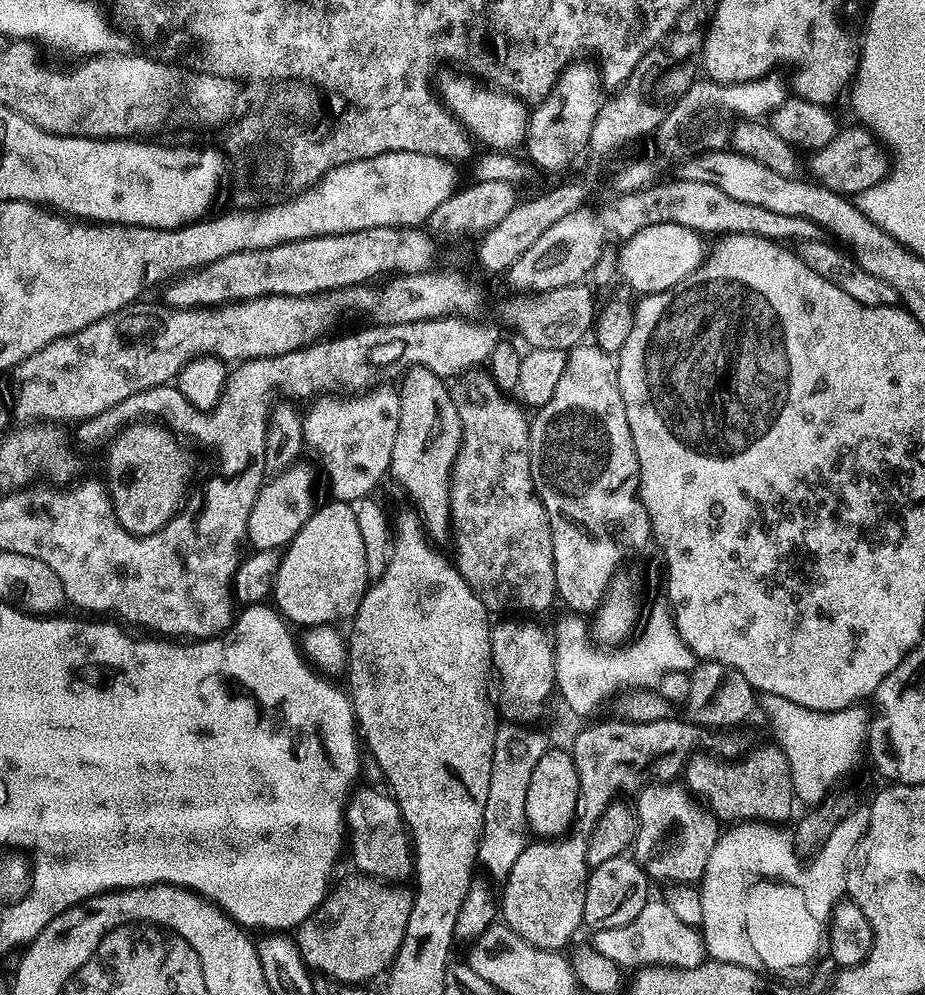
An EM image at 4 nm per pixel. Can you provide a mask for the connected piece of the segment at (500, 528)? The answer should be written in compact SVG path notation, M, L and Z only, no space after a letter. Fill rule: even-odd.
M465 374L451 385L452 401L462 426L460 449L452 467L450 514L451 543L456 543L454 563L460 576L478 594L489 613L536 614L544 612L557 599L554 578L554 550L550 522L542 502L536 497L528 457L529 417L515 399L506 400L491 375Z

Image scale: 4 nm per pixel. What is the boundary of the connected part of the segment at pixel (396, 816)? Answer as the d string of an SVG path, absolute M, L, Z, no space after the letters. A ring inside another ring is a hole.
M359 787L353 791L346 809L350 831L350 852L357 873L383 880L393 886L414 876L414 847L402 810L387 791Z

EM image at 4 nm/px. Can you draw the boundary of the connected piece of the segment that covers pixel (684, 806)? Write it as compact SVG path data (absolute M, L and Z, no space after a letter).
M676 782L649 784L635 797L636 842L634 859L648 875L649 881L665 880L665 885L695 885L703 880L706 864L710 862L710 850L714 850L716 839L720 837L721 825L707 807L701 806L694 799L687 787Z

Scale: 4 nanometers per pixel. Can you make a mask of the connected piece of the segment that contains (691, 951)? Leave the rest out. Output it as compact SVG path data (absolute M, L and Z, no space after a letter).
M649 899L646 906L642 906L638 918L634 918L634 922L626 922L626 926L614 926L610 930L595 929L591 933L591 947L602 956L602 958L610 958L610 962L614 962L621 970L639 970L642 968L654 968L657 970L675 970L678 968L693 968L704 963L706 953L704 950L704 937L697 929L686 926L686 922L682 922L674 914L674 910L670 910L670 906L664 903L663 899Z

